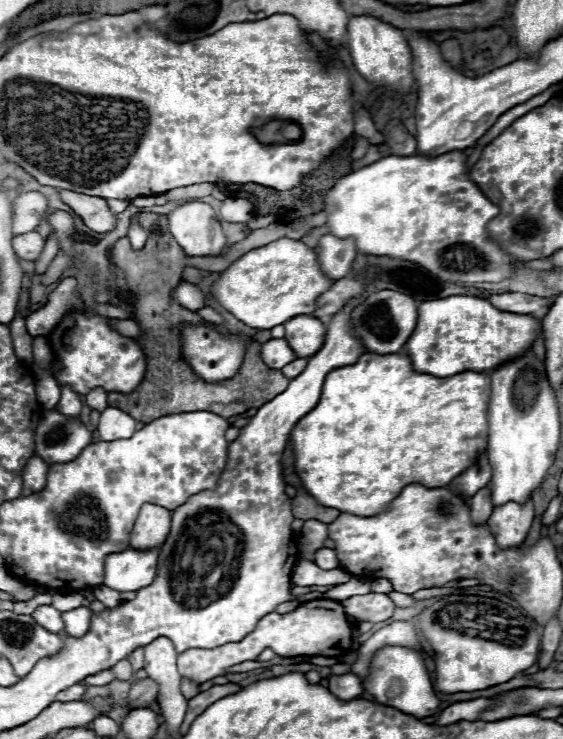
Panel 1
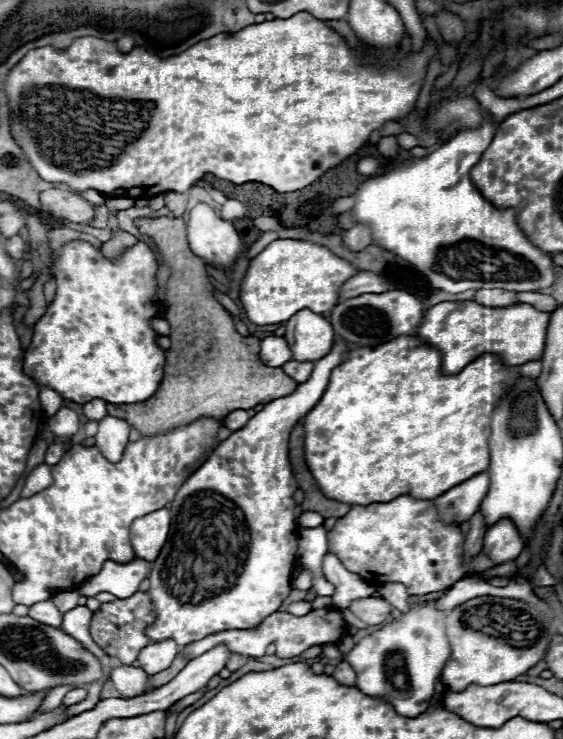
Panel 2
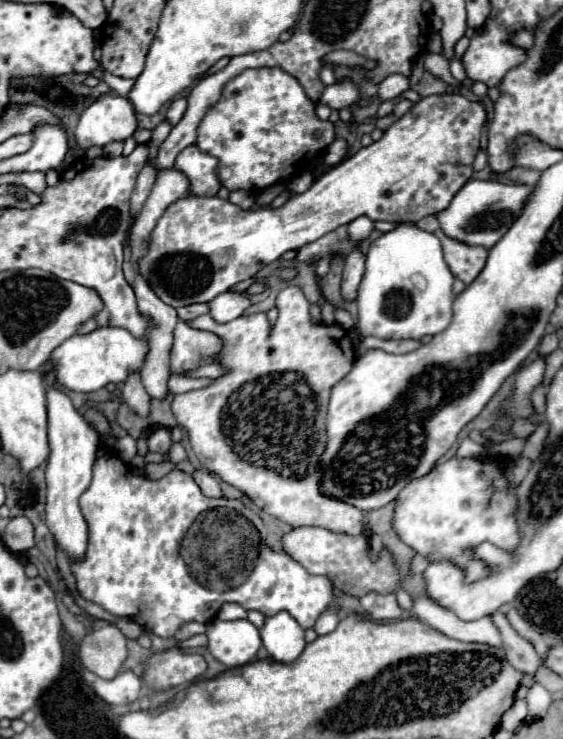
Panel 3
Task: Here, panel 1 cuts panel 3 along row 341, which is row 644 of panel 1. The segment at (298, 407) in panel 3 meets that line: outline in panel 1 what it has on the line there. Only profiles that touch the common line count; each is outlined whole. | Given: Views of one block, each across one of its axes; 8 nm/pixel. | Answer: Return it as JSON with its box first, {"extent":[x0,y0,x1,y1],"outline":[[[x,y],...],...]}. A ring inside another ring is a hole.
{"extent":[178,600,352,682],"outline":[[[310,600],[300,604],[294,612],[266,614],[258,626],[240,642],[228,642],[218,648],[190,648],[180,654],[178,670],[184,678],[206,682],[216,676],[224,676],[230,666],[256,660],[262,650],[272,648],[280,656],[342,656],[352,644],[352,626],[344,614],[344,608],[336,600]]]}

